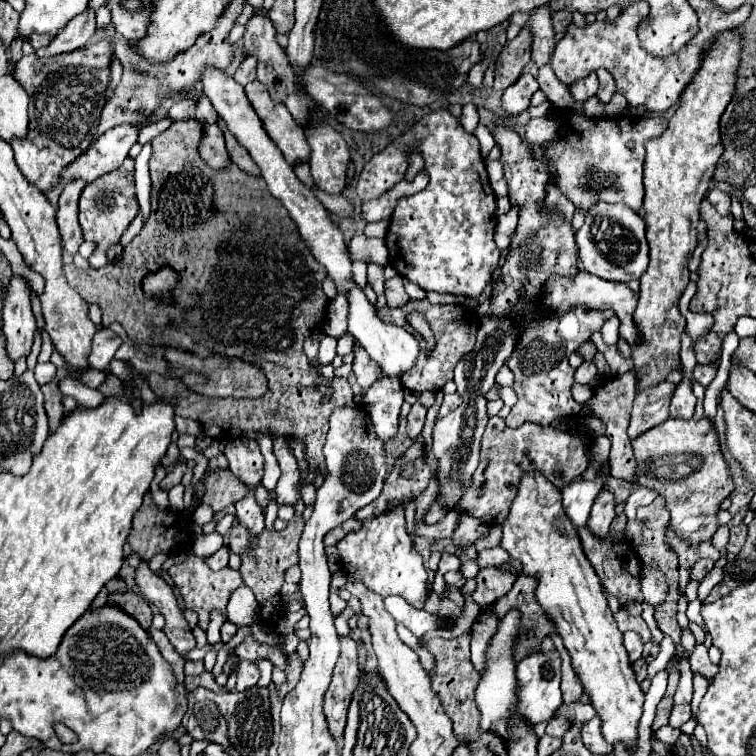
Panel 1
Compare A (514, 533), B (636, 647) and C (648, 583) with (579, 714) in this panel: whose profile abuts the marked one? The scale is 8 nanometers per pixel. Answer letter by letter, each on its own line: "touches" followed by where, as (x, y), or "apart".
A: touches (594, 708)
B: apart
C: apart

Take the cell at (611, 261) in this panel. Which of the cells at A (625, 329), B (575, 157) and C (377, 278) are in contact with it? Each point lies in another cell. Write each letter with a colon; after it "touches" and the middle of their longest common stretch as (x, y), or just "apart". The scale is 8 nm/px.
A: touches (602, 278)
B: touches (613, 202)
C: apart

